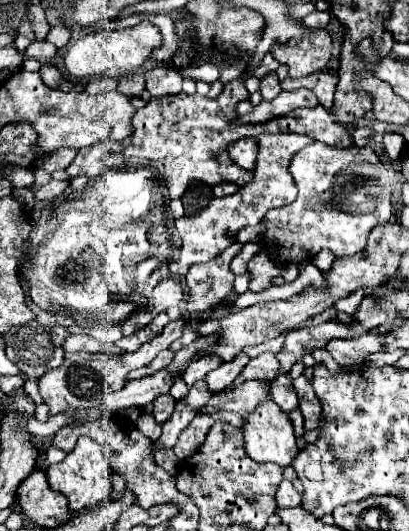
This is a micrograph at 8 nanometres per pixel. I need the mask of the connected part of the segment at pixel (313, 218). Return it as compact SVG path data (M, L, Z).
M316 141L292 157L290 171L298 185L298 199L292 205L268 211L264 217L268 225L264 243L278 245L284 253L284 257L276 257L276 261L282 265L298 263L322 249L328 249L338 257L354 255L364 249L370 229L392 217L392 189L368 187L366 183L372 179L366 169L360 147L344 149Z

